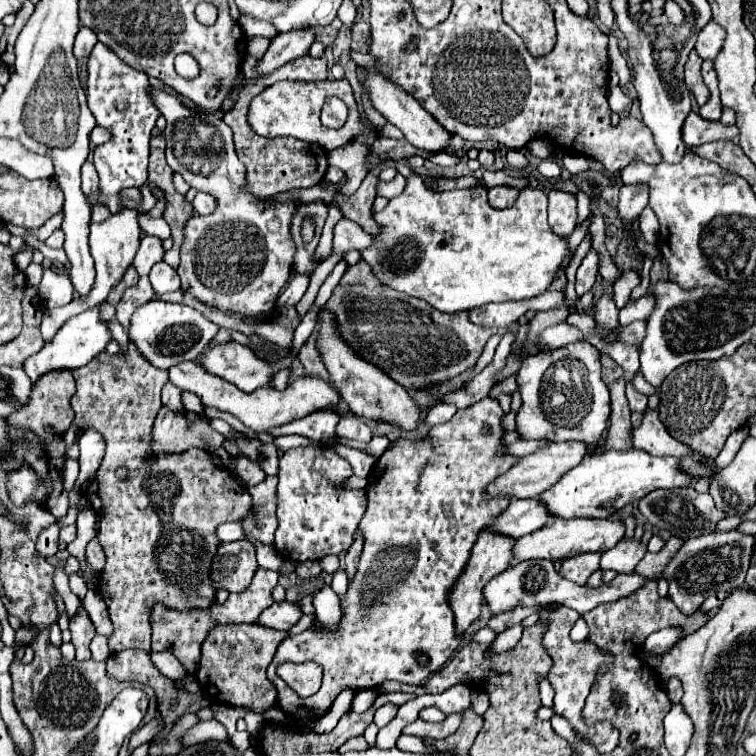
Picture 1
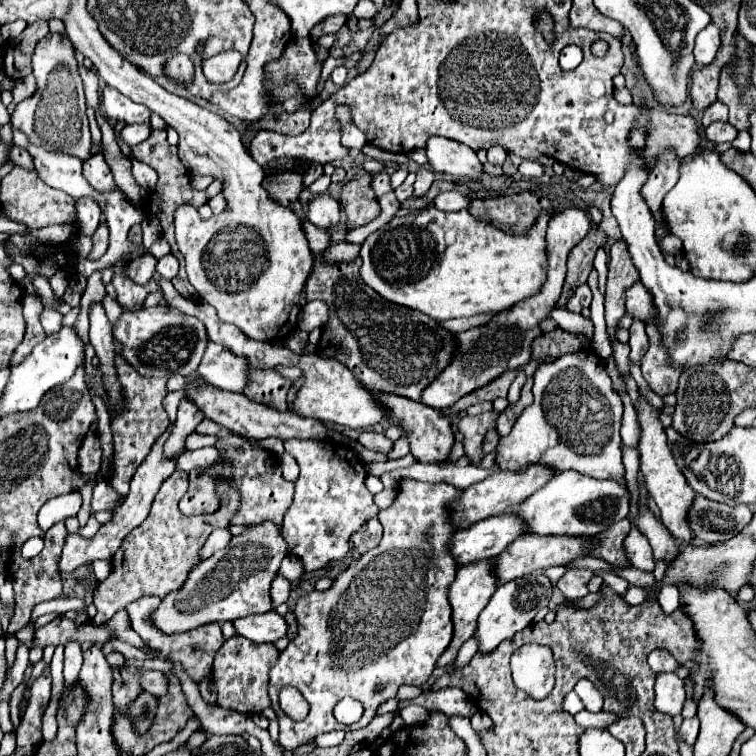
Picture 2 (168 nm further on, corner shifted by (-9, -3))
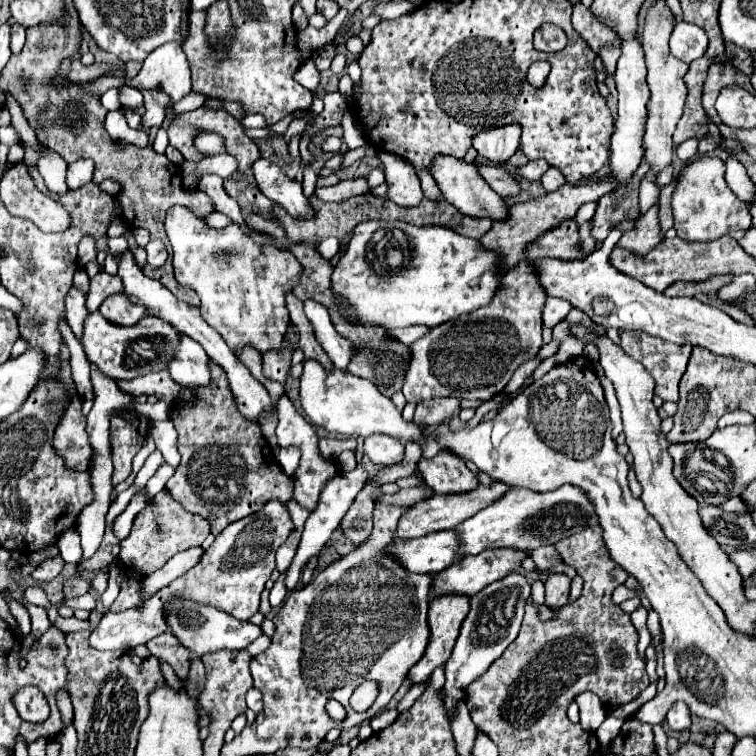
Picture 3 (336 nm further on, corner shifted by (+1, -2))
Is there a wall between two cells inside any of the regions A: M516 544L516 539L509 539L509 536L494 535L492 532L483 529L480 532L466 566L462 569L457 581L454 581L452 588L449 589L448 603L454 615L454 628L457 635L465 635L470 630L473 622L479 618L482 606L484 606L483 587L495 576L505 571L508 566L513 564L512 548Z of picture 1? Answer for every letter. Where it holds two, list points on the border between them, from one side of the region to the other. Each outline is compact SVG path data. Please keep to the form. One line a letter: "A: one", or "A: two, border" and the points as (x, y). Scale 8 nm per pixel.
A: one

